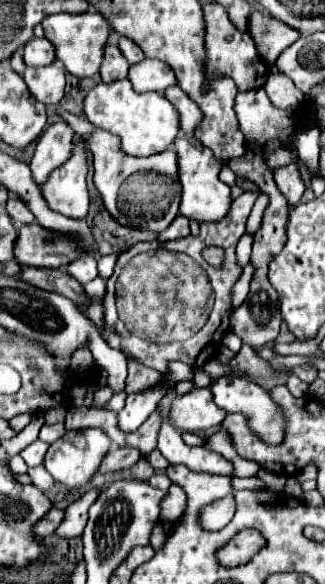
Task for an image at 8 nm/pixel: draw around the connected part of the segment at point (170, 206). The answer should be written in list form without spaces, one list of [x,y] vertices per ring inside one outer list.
[[[72,117],[72,121],[68,119],[68,123],[76,133],[82,133],[88,139],[94,157],[94,185],[98,187],[110,215],[120,225],[148,231],[164,231],[178,215],[178,203],[180,203],[176,151],[170,147],[164,153],[152,157],[124,155],[118,137],[114,137],[112,133],[98,129],[94,125],[90,127],[88,121],[78,117]]]

